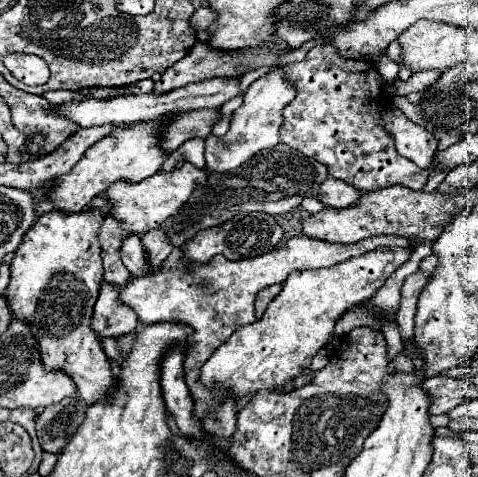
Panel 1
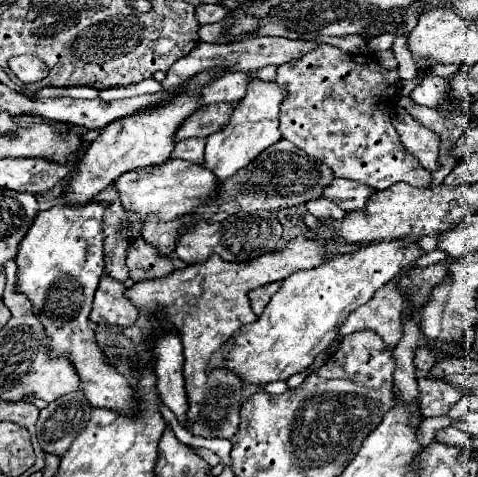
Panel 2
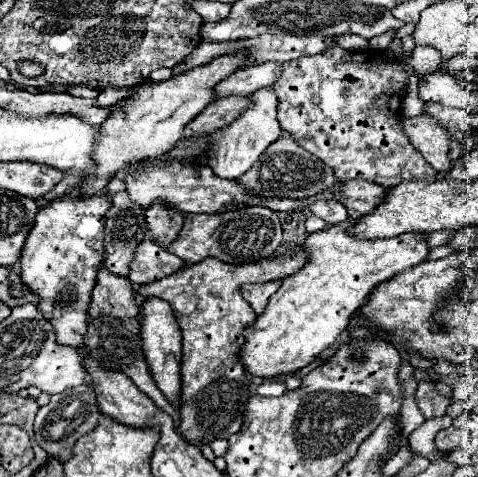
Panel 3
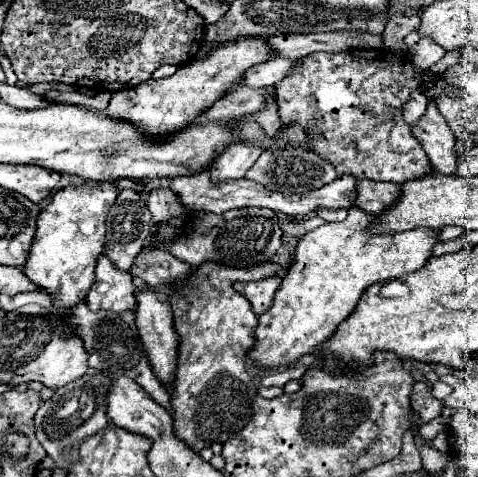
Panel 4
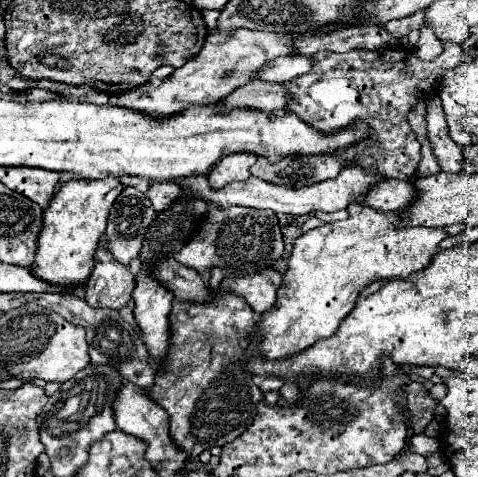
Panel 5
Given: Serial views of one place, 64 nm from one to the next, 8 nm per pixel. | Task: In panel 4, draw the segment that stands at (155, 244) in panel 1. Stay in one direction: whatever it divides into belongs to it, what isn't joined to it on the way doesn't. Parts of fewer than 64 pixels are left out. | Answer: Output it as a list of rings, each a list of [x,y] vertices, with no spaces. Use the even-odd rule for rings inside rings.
[[[150,192],[148,196],[148,210],[152,214],[154,224],[160,222],[170,222],[172,218],[182,218],[182,208],[176,196],[172,192]]]

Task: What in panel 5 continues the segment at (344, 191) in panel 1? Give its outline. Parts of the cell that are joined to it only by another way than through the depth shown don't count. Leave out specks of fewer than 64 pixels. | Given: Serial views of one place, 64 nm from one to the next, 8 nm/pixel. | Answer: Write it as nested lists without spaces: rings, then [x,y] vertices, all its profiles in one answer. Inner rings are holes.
[[[378,180],[366,192],[364,204],[378,212],[400,212],[414,200],[414,192],[410,180]]]

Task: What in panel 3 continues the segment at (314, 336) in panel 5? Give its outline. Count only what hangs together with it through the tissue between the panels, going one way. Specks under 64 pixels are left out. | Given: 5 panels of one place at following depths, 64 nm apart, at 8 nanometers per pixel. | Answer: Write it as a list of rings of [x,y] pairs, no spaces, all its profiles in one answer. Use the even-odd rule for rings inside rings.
[[[346,220],[342,224],[334,224],[326,230],[308,234],[304,250],[310,252],[310,262],[304,268],[300,268],[298,272],[294,272],[292,276],[286,276],[282,280],[282,286],[278,288],[276,294],[272,294],[266,310],[250,326],[252,334],[248,334],[248,328],[242,332],[244,344],[238,352],[238,356],[240,356],[240,362],[244,364],[244,368],[252,376],[258,376],[258,378],[276,376],[278,378],[278,376],[286,376],[286,374],[298,372],[304,366],[308,366],[324,348],[328,348],[346,330],[352,314],[358,312],[366,304],[368,296],[372,294],[372,290],[378,284],[394,278],[396,274],[400,274],[406,268],[420,264],[428,256],[428,244],[426,244],[424,234],[414,232],[414,234],[400,234],[396,238],[364,242],[346,232],[352,224],[354,224],[354,220]]]

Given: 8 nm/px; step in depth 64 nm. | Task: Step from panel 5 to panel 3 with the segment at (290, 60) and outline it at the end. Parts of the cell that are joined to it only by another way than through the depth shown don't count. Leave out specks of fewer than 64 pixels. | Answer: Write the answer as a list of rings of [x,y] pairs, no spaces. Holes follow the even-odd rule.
[[[260,64],[252,68],[240,68],[214,86],[214,98],[224,96],[248,96],[258,88],[270,88],[280,78],[280,64]]]

